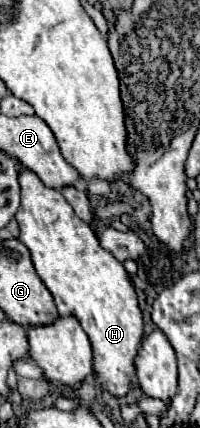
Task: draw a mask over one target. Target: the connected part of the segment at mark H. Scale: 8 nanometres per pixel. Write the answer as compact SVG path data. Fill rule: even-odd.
M26 167L20 169L18 175L20 181L20 209L16 213L16 221L20 227L18 239L28 247L32 255L32 263L36 267L36 273L44 281L44 285L54 295L58 313L64 317L66 313L74 313L78 317L82 329L90 337L92 349L94 349L94 371L100 379L100 383L116 397L122 397L130 391L130 373L134 373L134 357L138 355L142 337L144 337L144 321L142 311L136 301L134 285L122 267L122 263L100 247L96 233L90 225L86 225L80 217L76 217L74 209L68 205L64 195L58 189L46 187L38 175Z

